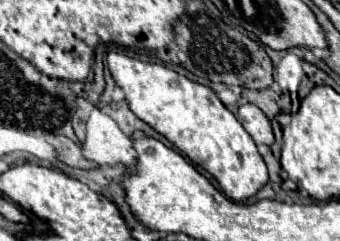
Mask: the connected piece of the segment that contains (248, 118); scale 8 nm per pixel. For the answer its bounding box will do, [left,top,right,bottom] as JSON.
[238,104,274,146]

